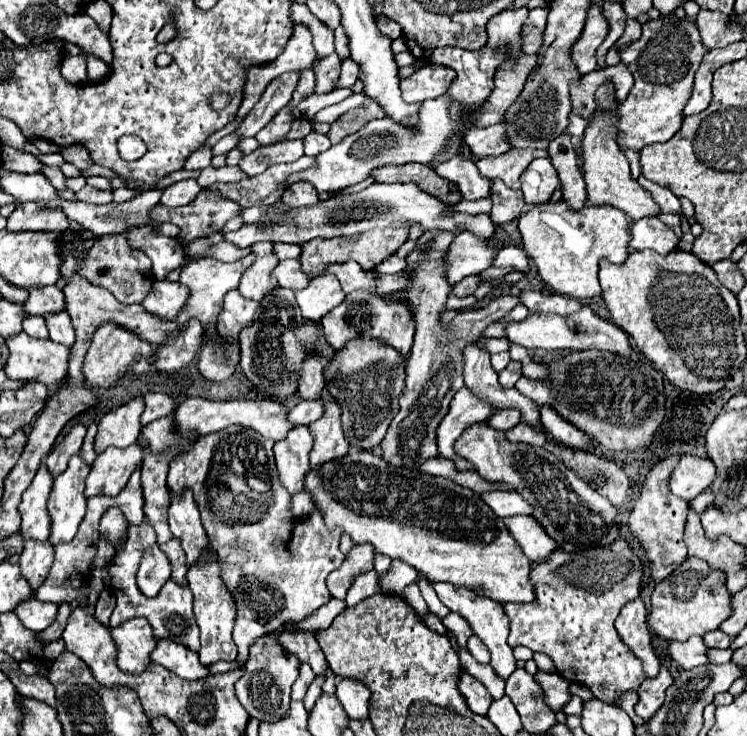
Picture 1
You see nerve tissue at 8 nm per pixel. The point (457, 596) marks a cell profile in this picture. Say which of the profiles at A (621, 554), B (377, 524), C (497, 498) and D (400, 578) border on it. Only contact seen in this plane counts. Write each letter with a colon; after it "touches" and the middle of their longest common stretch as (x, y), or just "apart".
A: touches (509, 626)
B: touches (456, 584)
C: apart
D: apart

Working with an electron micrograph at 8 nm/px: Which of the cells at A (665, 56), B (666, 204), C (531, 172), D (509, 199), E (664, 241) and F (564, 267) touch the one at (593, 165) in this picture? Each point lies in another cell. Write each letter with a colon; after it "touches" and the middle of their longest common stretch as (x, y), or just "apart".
A: touches (618, 129)
B: touches (649, 194)
C: apart
D: apart
E: touches (643, 216)
F: touches (611, 206)

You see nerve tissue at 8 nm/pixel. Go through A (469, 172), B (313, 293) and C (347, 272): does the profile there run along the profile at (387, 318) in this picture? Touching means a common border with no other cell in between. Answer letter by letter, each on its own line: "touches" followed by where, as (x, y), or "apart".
A: apart
B: touches (332, 308)
C: touches (363, 290)

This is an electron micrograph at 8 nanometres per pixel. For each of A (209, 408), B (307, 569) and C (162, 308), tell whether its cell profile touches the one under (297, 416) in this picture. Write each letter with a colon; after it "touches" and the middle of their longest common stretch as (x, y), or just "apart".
A: touches (287, 419)
B: apart
C: apart

